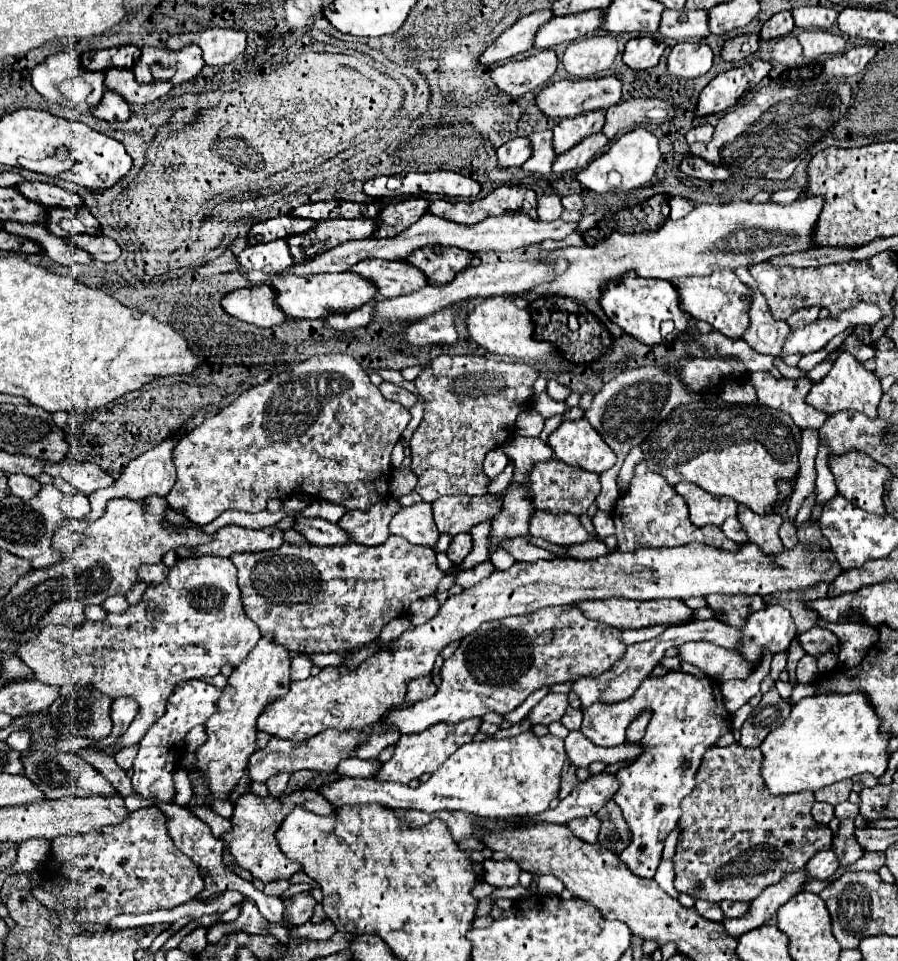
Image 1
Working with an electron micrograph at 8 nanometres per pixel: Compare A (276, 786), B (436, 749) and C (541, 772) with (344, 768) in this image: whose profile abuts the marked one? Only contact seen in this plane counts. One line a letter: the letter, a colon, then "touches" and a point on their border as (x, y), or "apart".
A: apart
B: touches (377, 770)
C: touches (356, 777)

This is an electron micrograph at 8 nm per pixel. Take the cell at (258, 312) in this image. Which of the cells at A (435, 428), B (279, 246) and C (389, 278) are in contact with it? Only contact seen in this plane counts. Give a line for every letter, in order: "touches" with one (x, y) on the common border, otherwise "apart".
A: apart
B: touches (260, 283)
C: apart

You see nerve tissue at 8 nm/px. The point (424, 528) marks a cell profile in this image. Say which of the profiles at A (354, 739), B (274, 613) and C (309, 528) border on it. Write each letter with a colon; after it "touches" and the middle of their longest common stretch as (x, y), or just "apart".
A: apart
B: touches (411, 542)
C: apart

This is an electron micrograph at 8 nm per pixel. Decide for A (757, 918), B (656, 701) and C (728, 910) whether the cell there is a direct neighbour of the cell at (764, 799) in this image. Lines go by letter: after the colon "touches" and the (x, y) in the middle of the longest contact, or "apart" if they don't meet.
A: touches (776, 882)
B: touches (698, 767)
C: touches (733, 901)

